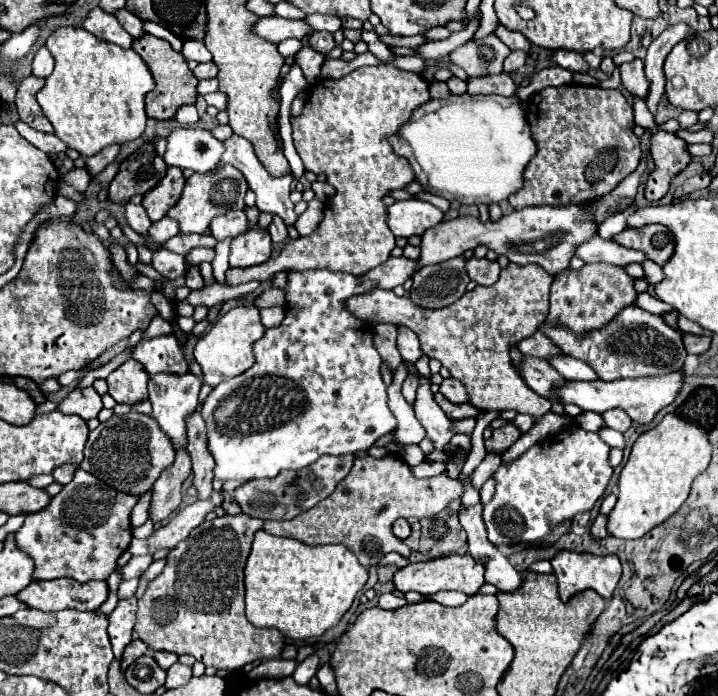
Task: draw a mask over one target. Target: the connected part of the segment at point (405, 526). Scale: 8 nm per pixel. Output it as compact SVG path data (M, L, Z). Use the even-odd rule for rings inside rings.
M399 518L393 522L393 534L399 538L399 540L405 540L409 534L411 534L411 528L409 528L409 522L405 518Z

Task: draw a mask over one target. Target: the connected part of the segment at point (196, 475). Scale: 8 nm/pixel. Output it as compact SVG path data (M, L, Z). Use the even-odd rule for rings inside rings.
M199 412L191 414L187 420L187 440L187 452L193 462L193 484L199 492L199 498L205 500L213 492L213 456L209 456L205 420Z

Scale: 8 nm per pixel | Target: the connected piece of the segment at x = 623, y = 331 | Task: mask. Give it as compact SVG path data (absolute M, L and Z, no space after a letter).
M627 306L625 310L621 310L613 322L609 322L605 328L601 330L593 330L587 336L575 336L571 330L567 328L555 328L555 326L547 326L541 324L539 326L541 332L545 332L553 344L557 344L565 354L579 358L583 362L587 362L601 380L621 380L621 378L639 378L639 376L663 376L663 374L671 374L683 368L687 350L683 346L683 334L675 328L671 328L661 316L649 314L645 310L641 310L639 306Z

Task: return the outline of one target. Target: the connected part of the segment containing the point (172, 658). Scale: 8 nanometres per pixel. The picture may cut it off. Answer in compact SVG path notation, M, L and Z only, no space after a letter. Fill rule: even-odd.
M151 652L151 656L157 660L157 664L163 668L163 670L169 670L175 662L177 662L177 654L171 654L171 652Z

